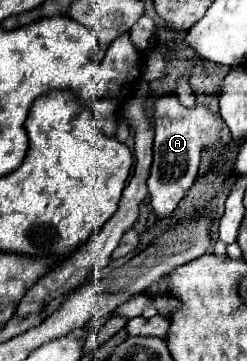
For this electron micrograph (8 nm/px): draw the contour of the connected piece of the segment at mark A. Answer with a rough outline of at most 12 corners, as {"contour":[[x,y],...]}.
{"contour":[[156,100],[148,192],[168,218],[198,176],[222,118]]}

